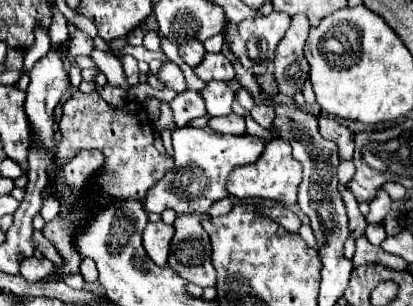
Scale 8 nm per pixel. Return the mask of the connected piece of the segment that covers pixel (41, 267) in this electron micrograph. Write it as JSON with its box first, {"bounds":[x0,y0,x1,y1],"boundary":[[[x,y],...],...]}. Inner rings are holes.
{"bounds":[20,259,54,281],"boundary":[[[26,259],[22,261],[22,269],[20,269],[20,275],[26,279],[26,281],[42,281],[44,277],[52,275],[54,271],[54,265],[52,261],[46,261],[46,259]]]}

